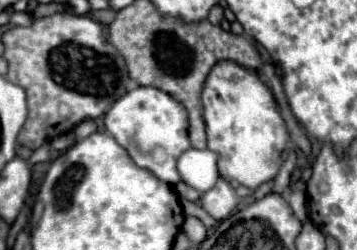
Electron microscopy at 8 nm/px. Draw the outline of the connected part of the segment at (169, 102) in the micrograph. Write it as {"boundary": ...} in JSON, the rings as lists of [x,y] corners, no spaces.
{"boundary":[[[137,87],[109,109],[105,127],[139,167],[149,169],[169,185],[179,183],[177,159],[183,151],[191,149],[191,143],[187,135],[187,111],[173,97],[155,87]]]}

